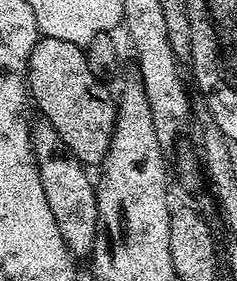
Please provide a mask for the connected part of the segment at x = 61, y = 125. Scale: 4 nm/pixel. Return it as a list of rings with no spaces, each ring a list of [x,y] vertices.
[[[42,37],[31,49],[27,66],[27,86],[36,110],[41,110],[40,118],[63,137],[63,145],[80,163],[104,163],[117,120],[117,101],[114,92],[109,92],[110,84],[91,73],[82,44]]]

